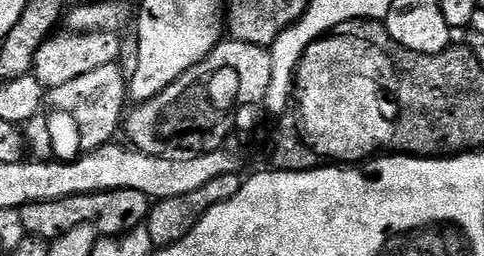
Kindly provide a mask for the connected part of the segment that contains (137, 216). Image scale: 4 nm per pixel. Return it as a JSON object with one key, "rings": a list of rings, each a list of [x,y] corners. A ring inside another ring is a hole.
{"rings":[[[107,190],[101,194],[79,194],[62,200],[35,202],[21,206],[22,227],[28,236],[55,240],[61,238],[70,228],[94,226],[100,236],[119,236],[137,230],[148,221],[150,200],[142,192],[133,190]]]}

